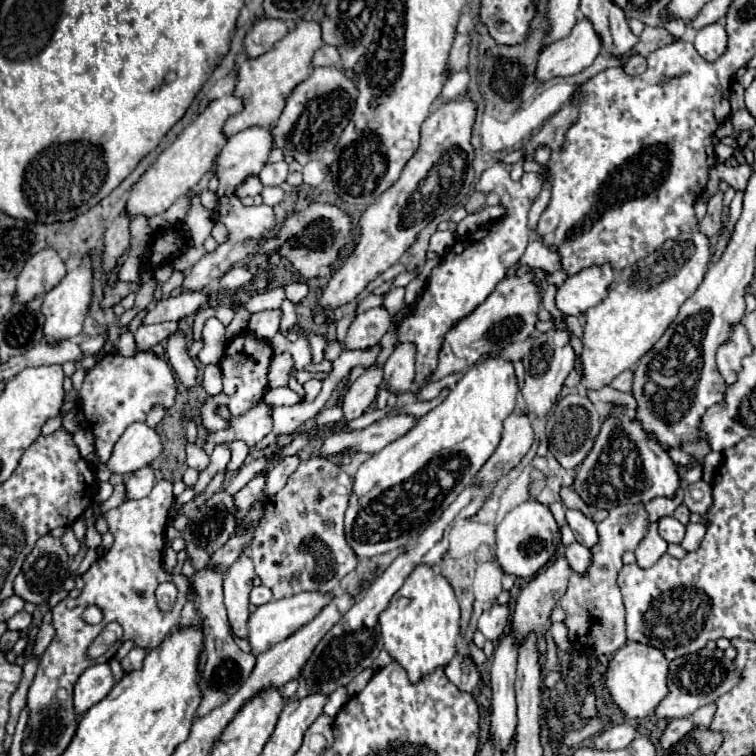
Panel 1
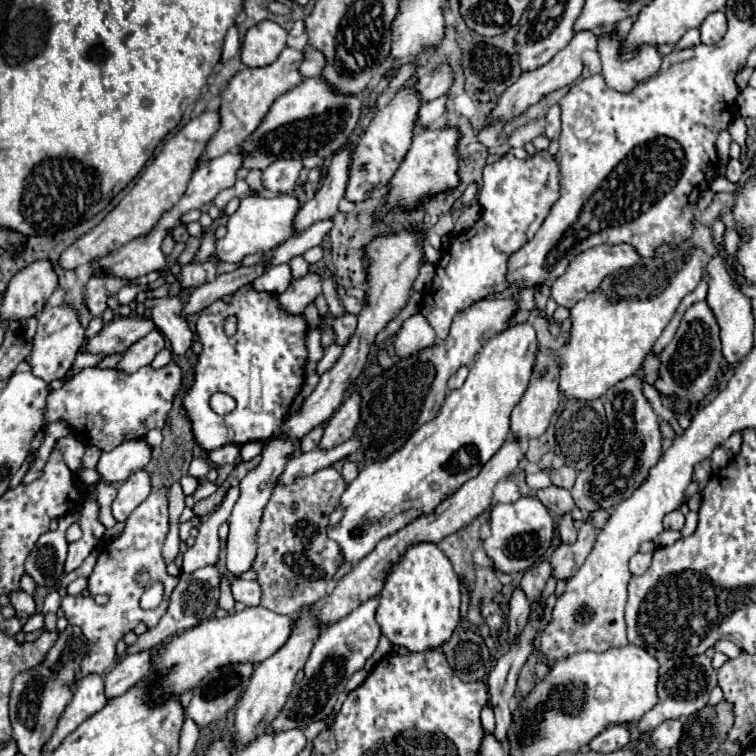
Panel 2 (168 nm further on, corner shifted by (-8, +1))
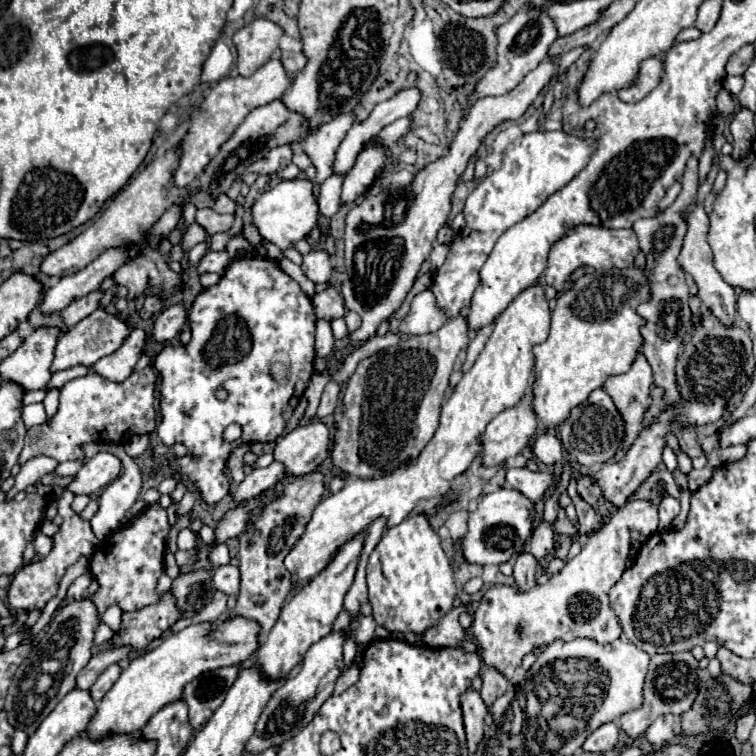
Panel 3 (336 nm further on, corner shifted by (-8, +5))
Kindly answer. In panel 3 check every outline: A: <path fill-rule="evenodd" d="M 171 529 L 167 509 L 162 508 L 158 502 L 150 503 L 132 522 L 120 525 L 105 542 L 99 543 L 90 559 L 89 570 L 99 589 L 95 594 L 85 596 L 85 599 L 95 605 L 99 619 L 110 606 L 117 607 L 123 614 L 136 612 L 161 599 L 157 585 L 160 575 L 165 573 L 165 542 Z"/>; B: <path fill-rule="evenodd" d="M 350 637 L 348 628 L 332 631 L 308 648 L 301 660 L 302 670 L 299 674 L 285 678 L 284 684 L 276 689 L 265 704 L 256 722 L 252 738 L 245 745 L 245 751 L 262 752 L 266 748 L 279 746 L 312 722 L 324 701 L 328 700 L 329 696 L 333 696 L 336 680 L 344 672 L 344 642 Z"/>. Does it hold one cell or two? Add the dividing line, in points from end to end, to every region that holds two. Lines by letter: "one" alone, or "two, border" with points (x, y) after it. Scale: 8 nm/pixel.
A: one
B: one

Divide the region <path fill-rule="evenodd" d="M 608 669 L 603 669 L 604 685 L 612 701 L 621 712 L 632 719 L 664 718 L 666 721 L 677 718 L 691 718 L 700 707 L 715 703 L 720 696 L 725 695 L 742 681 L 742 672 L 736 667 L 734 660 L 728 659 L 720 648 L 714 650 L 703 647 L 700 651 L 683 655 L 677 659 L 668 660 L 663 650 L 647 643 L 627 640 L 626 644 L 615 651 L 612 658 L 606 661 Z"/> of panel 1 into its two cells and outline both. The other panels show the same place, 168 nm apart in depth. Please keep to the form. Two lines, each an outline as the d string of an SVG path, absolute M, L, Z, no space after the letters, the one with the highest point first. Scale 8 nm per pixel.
M627 640L606 663L608 669L603 669L604 685L621 712L632 719L649 719L654 716L656 707L669 693L670 660L664 655L663 650L647 643Z
M703 647L700 651L670 660L668 672L669 693L656 707L654 717L666 721L677 718L691 718L700 707L715 703L742 681L742 672L734 660L728 659L720 648L714 650Z

